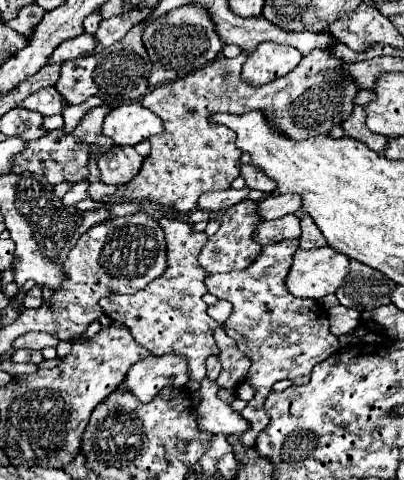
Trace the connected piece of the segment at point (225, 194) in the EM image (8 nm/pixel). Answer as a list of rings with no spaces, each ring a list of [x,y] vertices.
[[[247,186],[240,190],[226,189],[226,191],[208,191],[208,193],[200,195],[198,209],[216,211],[216,213],[218,213],[218,211],[226,211],[228,207],[244,201],[248,193],[250,193],[250,188]]]

